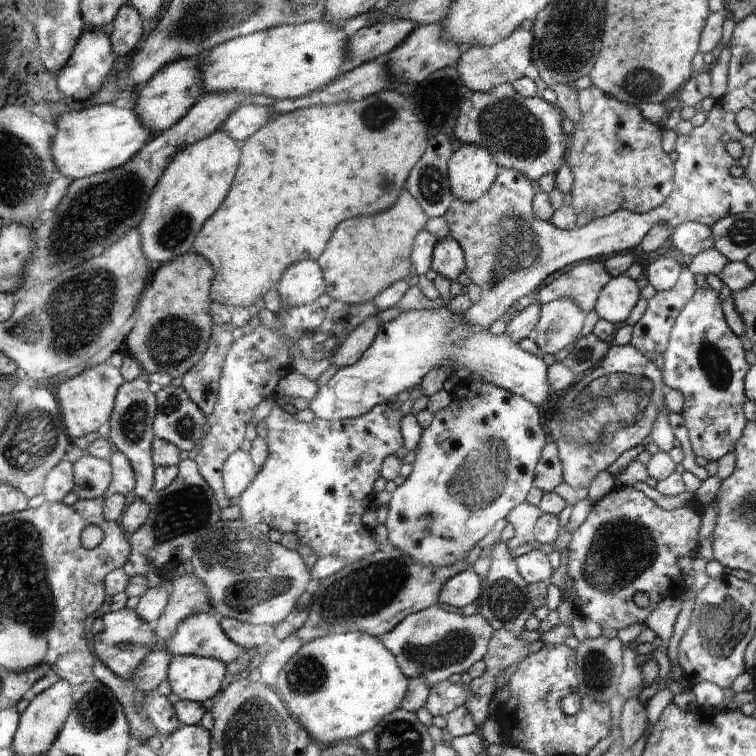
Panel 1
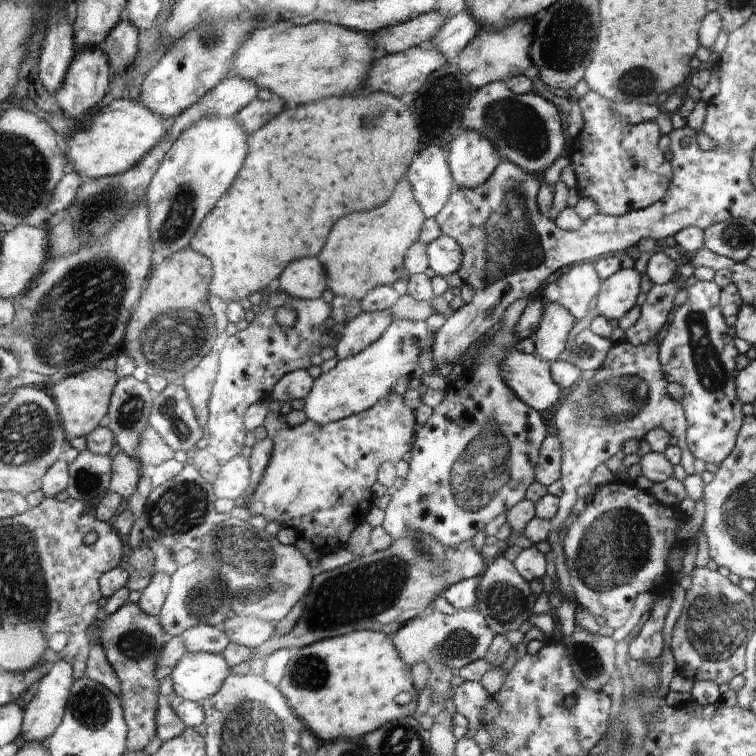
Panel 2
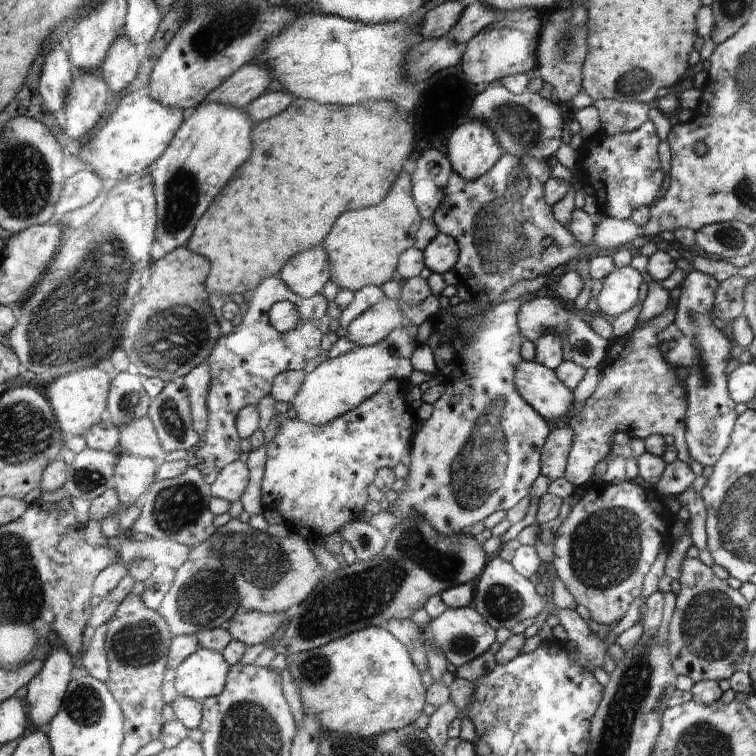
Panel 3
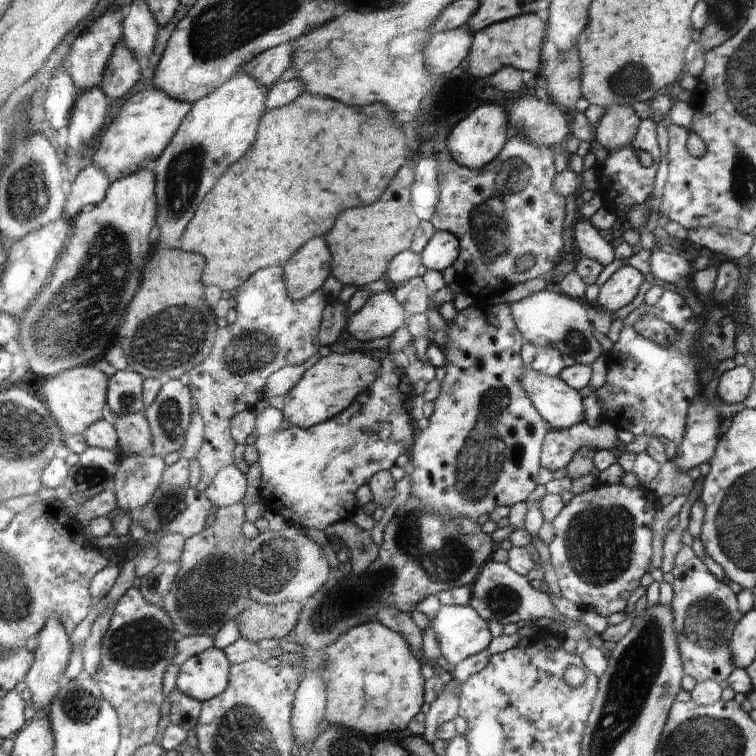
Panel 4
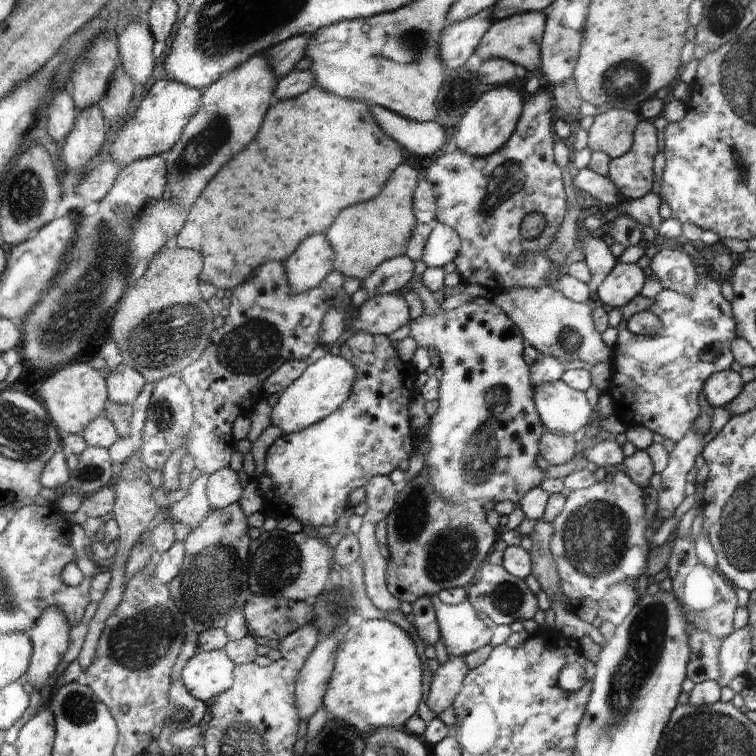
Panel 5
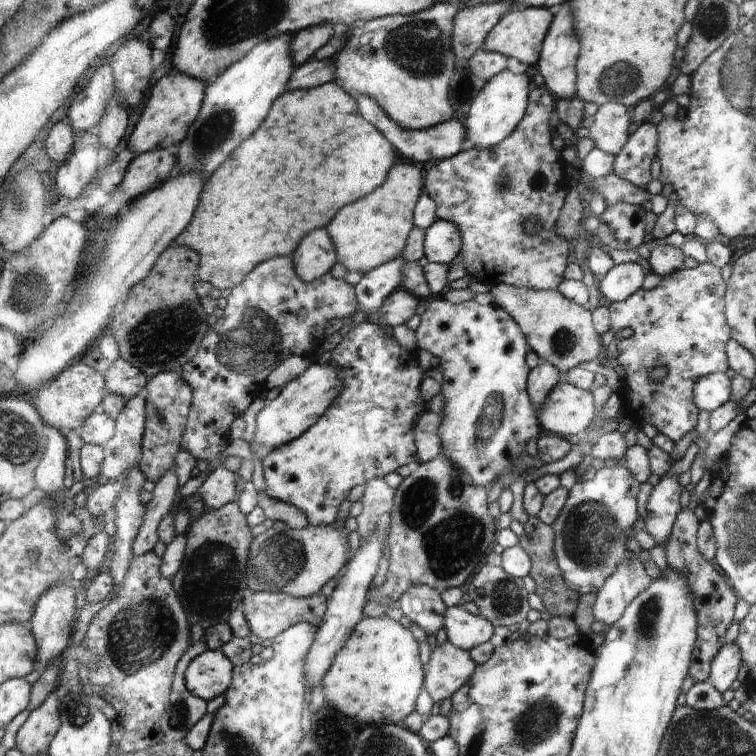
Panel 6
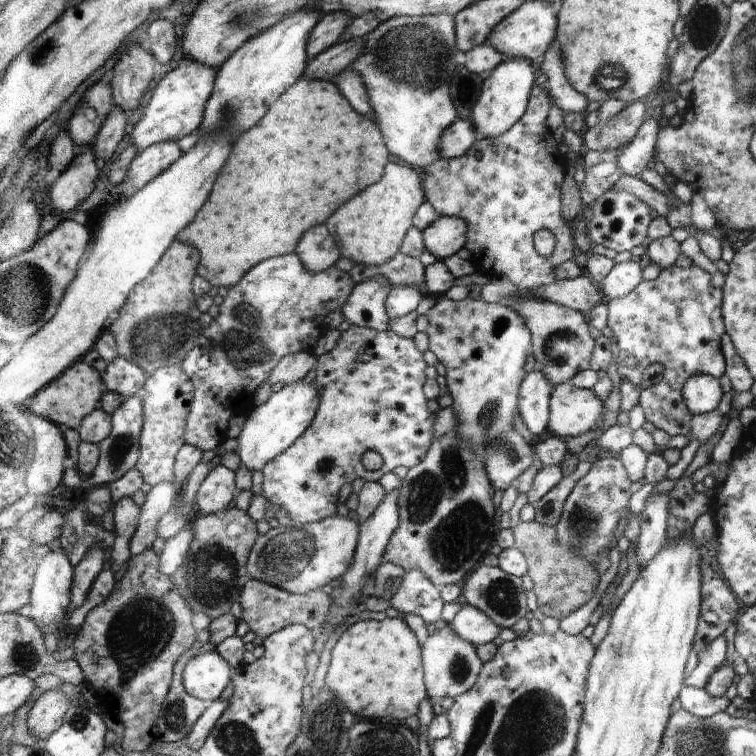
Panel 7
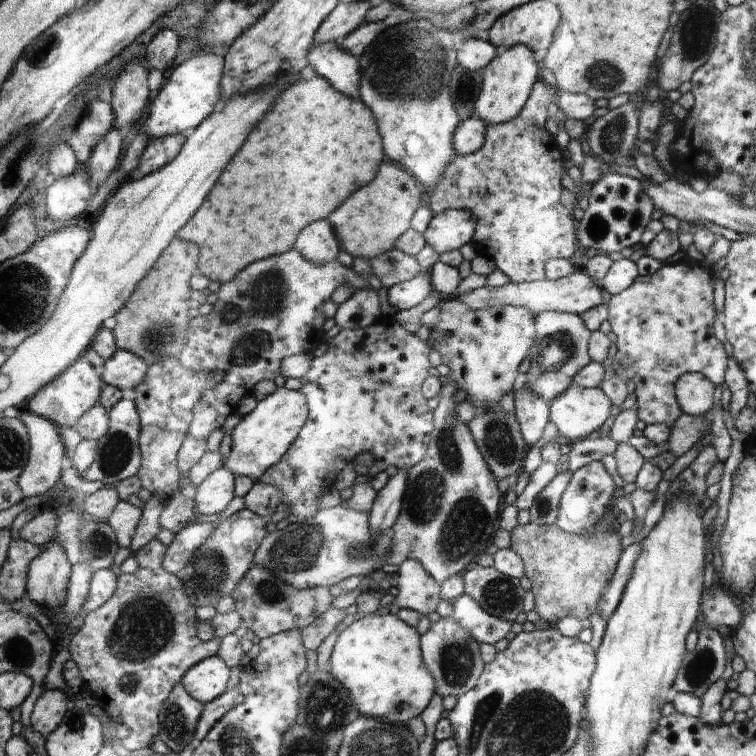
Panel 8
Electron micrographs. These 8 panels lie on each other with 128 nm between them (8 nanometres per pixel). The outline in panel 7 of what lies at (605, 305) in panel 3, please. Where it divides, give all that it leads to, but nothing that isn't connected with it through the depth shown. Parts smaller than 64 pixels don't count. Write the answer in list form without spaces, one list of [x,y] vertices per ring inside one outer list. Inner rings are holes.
[[[621,262],[615,264],[599,285],[608,298],[628,296],[642,282],[642,268],[638,262]]]

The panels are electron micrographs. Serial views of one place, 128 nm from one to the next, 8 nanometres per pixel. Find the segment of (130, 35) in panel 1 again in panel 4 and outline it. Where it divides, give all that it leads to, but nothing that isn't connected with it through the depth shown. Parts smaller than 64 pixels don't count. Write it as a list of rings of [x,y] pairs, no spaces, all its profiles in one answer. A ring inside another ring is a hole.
[[[123,43],[114,48],[113,56],[110,56],[109,68],[103,82],[106,94],[112,102],[122,100],[132,86],[140,80],[140,68],[134,52],[130,52]]]

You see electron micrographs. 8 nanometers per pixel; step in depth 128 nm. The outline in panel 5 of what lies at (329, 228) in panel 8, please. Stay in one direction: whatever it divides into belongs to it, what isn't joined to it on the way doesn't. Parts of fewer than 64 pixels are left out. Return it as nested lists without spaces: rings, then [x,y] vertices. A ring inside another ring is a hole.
[[[325,233],[312,234],[285,260],[289,283],[296,292],[316,288],[328,276],[334,264],[334,251]]]

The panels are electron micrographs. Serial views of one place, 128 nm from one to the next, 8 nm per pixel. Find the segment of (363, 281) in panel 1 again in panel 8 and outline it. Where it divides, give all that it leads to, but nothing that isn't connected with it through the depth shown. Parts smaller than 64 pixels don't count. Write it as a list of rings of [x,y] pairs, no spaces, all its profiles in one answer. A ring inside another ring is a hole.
[[[391,161],[381,163],[378,180],[367,183],[366,188],[359,188],[354,196],[349,196],[350,200],[346,200],[327,218],[340,241],[341,250],[353,258],[376,258],[378,254],[394,249],[397,240],[411,227],[412,216],[422,200],[420,188],[405,169],[394,166]]]

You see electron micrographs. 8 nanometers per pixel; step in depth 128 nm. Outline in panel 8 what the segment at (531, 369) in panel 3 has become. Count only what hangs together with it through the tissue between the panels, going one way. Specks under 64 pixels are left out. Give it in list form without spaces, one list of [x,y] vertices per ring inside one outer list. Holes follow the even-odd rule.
[[[572,384],[549,404],[549,421],[556,426],[560,440],[568,443],[590,436],[610,416],[612,404],[604,391]]]

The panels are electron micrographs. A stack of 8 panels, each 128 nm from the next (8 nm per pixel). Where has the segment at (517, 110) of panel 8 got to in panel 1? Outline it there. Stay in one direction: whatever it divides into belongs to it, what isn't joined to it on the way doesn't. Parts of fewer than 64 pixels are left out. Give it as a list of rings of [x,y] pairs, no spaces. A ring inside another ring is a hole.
[[[456,144],[447,165],[452,195],[462,201],[474,201],[485,195],[497,179],[496,164],[484,145]]]

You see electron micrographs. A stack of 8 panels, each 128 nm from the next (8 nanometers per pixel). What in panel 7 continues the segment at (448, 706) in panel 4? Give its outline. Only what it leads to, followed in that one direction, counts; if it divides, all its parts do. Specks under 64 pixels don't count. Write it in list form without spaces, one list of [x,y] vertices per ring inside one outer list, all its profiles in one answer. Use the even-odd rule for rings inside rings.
[[[449,623],[442,630],[436,629],[434,634],[428,635],[428,638],[422,644],[422,648],[424,649],[422,660],[425,662],[426,692],[430,694],[434,701],[440,701],[446,696],[455,698],[477,684],[478,676],[484,667],[484,663],[477,655],[477,647],[462,640],[452,630]]]

